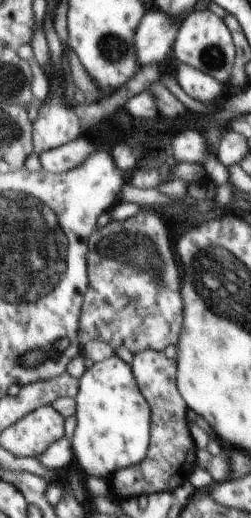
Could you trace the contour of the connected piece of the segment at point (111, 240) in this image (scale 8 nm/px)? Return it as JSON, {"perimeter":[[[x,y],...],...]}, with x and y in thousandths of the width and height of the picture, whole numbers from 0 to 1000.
{"perimeter":[[[558,403],[546,415],[498,427],[446,427],[406,440],[398,446],[378,446],[355,465],[347,467],[347,539],[355,541],[355,554],[335,569],[331,589],[323,591],[323,608],[315,614],[315,631],[307,641],[307,654],[319,666],[331,670],[359,658],[414,658],[430,662],[446,676],[466,672],[502,670],[518,680],[550,683],[578,676],[618,676],[622,680],[645,680],[673,666],[701,668],[713,658],[713,647],[729,627],[729,579],[721,573],[721,535],[717,515],[701,488],[693,485],[693,456],[669,450],[669,438],[661,431],[645,427],[641,413],[590,403]]]}

